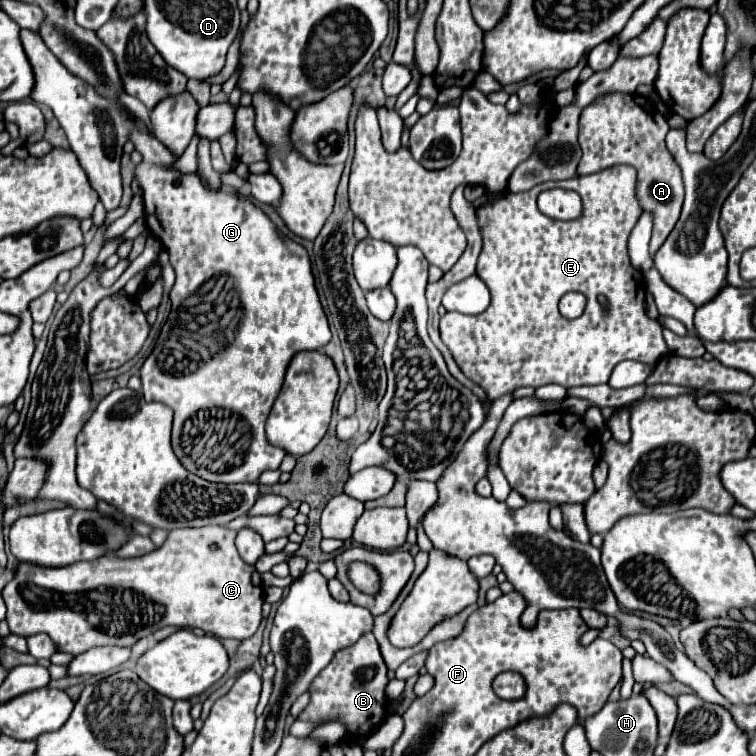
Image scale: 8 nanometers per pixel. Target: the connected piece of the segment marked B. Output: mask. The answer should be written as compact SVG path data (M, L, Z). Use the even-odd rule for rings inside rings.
M372 632L364 634L356 644L342 648L334 654L332 662L312 680L308 692L310 702L298 714L298 720L320 722L324 718L342 720L348 724L348 732L358 736L368 736L386 716L386 696L384 688L388 684L386 664L380 654L378 642Z

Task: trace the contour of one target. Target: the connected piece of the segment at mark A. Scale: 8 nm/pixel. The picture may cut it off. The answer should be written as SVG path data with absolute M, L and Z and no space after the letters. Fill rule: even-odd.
M608 94L582 110L578 126L580 126L578 144L582 148L582 160L577 167L578 175L594 174L614 164L630 164L636 168L638 172L636 198L640 200L642 210L654 212L650 240L650 254L654 256L656 248L664 244L674 224L678 222L684 202L682 172L664 142L666 132L670 130L666 118L656 110L652 100L648 100L646 96Z

